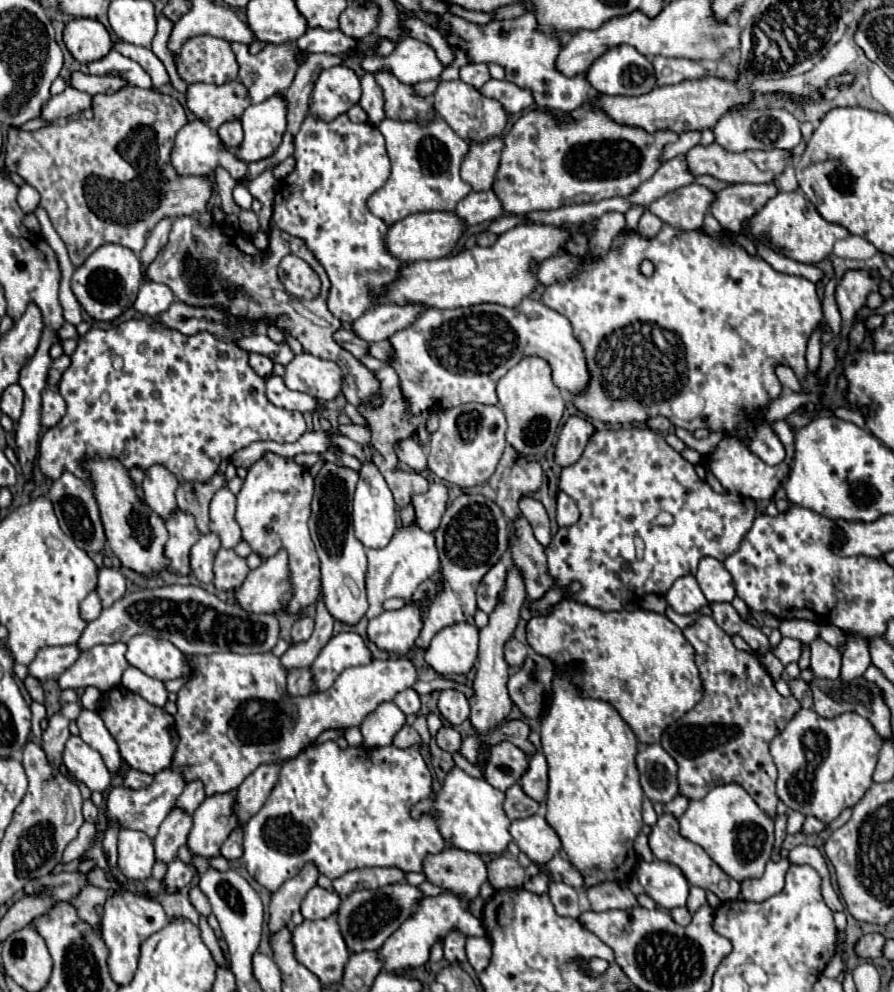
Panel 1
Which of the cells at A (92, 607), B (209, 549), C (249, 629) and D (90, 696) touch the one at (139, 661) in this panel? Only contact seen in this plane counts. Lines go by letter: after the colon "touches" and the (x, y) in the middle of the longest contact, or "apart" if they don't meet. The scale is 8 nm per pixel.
A: apart
B: apart
C: touches (160, 638)
D: apart

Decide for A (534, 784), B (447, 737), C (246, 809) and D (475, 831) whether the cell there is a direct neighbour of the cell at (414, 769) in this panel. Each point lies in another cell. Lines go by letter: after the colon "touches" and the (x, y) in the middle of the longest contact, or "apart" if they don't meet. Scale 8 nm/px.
A: apart
B: apart
C: touches (269, 795)
D: touches (429, 816)

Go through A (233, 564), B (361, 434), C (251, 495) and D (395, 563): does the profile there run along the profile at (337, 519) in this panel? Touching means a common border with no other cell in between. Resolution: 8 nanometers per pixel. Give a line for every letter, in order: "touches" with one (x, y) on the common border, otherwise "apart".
A: apart
B: apart
C: touches (311, 537)
D: touches (364, 582)

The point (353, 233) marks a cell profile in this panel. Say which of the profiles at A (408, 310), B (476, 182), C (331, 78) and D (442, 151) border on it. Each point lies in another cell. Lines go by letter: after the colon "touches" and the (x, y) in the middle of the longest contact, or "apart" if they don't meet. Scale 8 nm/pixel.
A: touches (364, 312)
B: apart
C: touches (326, 120)
D: touches (385, 181)

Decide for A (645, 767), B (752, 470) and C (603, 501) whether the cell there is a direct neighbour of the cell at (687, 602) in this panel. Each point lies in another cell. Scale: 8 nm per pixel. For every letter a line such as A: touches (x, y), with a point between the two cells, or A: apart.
A: apart
B: apart
C: touches (676, 580)

